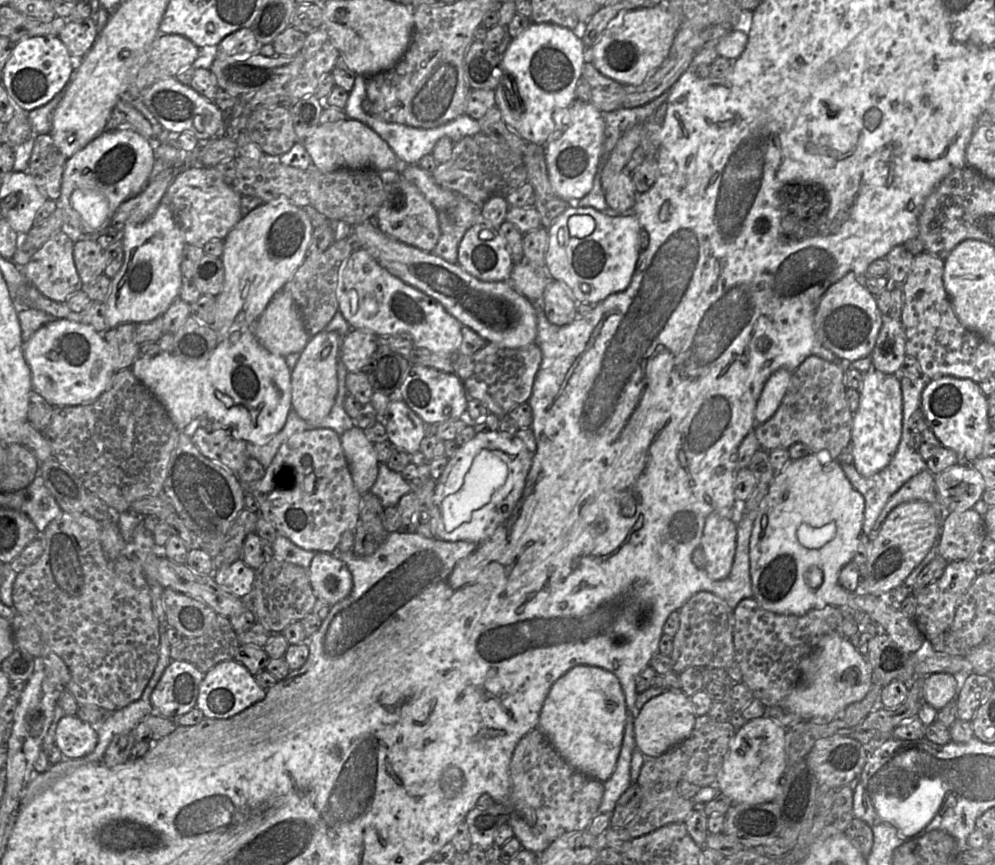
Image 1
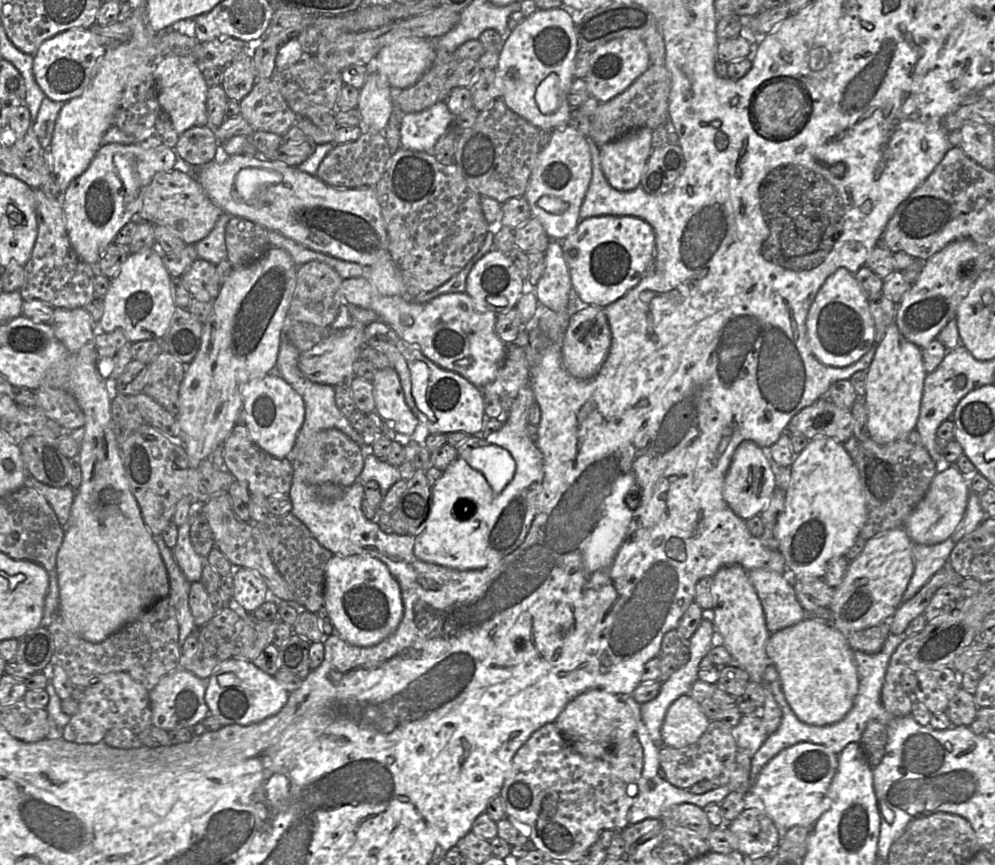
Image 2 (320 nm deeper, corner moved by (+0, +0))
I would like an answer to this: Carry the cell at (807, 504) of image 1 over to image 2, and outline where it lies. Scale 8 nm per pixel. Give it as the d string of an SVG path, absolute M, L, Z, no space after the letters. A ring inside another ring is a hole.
M816 436L794 456L790 479L785 491L784 512L777 525L778 551L785 560L791 583L793 577L813 576L822 578L829 560L845 556L853 546L865 521L864 493L855 461L844 445L829 436Z

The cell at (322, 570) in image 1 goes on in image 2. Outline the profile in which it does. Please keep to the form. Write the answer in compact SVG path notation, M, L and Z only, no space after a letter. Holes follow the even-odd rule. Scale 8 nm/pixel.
M332 556L325 570L323 607L334 625L334 634L359 648L372 648L386 641L404 616L399 583L383 562L370 556Z

